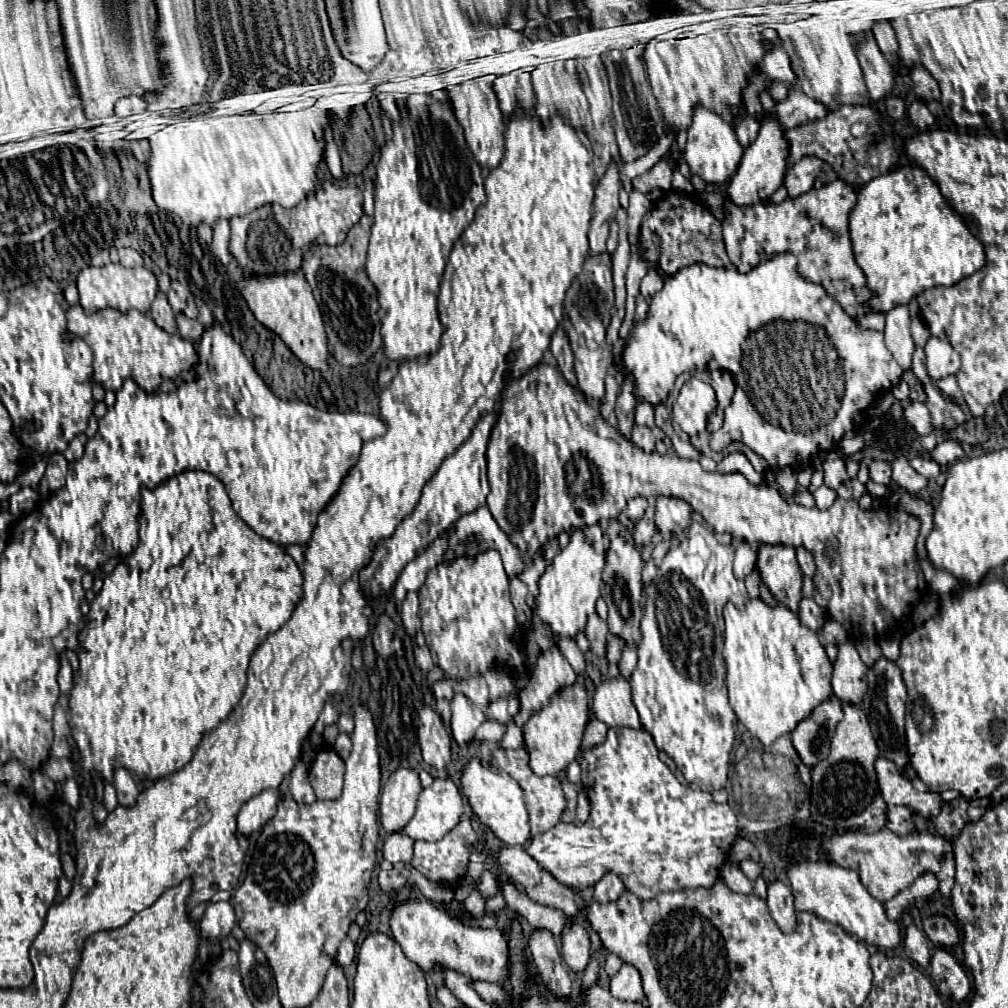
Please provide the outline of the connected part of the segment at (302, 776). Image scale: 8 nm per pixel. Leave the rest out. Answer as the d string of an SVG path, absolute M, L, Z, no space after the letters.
M300 759L290 773L290 793L298 803L314 803L316 795L312 785L308 783L308 765Z

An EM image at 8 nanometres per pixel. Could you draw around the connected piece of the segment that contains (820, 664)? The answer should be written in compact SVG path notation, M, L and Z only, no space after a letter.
M750 599L750 601L748 601L748 603L744 605L744 609L736 609L736 607L732 605L732 603L726 603L726 605L724 605L724 621L726 621L726 633L724 633L724 637L726 637L726 639L724 639L724 651L722 651L722 657L724 657L724 663L726 663L726 671L728 671L728 673L726 673L726 685L728 685L728 697L730 697L730 707L734 709L734 713L736 713L736 717L738 717L737 724L736 724L736 731L735 731L734 747L732 749L732 753L730 754L731 764L728 771L728 777L729 777L729 773L732 772L732 770L734 769L733 765L736 765L736 763L734 763L734 753L736 753L736 749L740 747L740 743L742 743L742 741L746 741L746 739L750 739L750 737L754 737L754 739L758 739L758 743L762 743L764 747L770 747L770 745L772 745L772 743L774 743L774 741L776 741L776 739L778 739L780 735L788 735L788 733L792 733L792 731L794 731L794 727L796 727L796 725L798 725L798 723L800 723L802 719L806 719L806 717L808 717L808 715L812 713L812 709L814 709L816 705L820 705L822 701L826 701L826 699L828 699L828 697L832 695L832 687L830 687L830 677L832 677L832 663L830 663L830 659L826 657L826 651L824 651L824 647L820 645L820 641L818 641L818 635L816 635L814 631L810 631L808 627L804 627L804 625L800 623L800 619L798 619L798 615L796 615L794 611L790 611L788 607L784 607L784 605L778 605L778 607L770 607L770 605L766 605L766 603L762 601L762 599Z

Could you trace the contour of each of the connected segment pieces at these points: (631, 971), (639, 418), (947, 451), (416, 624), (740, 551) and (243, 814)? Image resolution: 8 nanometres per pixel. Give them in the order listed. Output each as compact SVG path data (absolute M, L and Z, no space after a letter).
M622 965L622 969L610 979L610 993L620 1001L642 1001L642 979L638 969L632 965Z
M645 401L640 402L635 410L635 424L645 424L649 428L655 427L654 407Z
M954 439L942 441L942 443L938 443L938 445L934 447L934 451L930 451L930 457L932 457L938 465L942 465L942 467L946 467L946 465L962 459L964 455L966 455L964 449L962 449L960 443L954 441Z
M408 593L406 601L402 603L402 623L404 629L410 637L416 635L416 631L420 629L420 609L418 609L418 593Z
M740 543L736 547L736 557L734 557L734 575L738 579L744 579L748 573L752 573L756 567L756 551L748 543Z
M268 789L268 791L262 791L260 795L252 797L250 801L246 801L238 813L238 831L248 837L250 833L262 829L264 823L270 821L270 817L274 817L278 799L280 799L278 793Z

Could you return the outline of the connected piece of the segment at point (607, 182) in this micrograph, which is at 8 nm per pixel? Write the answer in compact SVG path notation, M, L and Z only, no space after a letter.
M610 161L604 177L596 185L594 215L592 215L590 235L588 235L592 255L598 255L606 249L608 225L614 221L616 211L620 207L620 203L618 203L618 177L620 177L618 165L614 161Z

